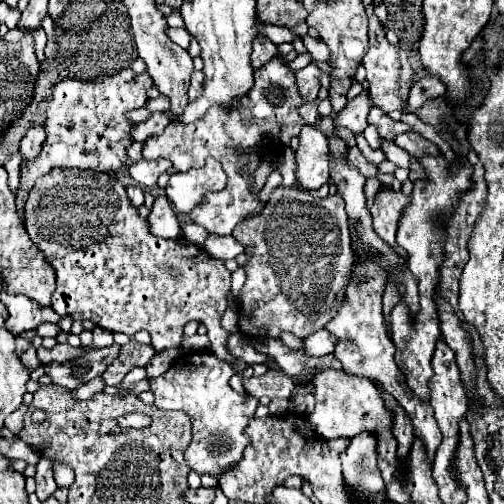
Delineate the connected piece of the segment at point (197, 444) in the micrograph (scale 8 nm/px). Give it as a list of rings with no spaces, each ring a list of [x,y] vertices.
[[[194,352],[184,354],[184,358],[178,358],[168,372],[150,380],[156,408],[182,408],[192,418],[192,442],[186,450],[186,462],[198,474],[208,472],[218,476],[228,466],[234,466],[248,446],[244,428],[254,416],[258,400],[236,394],[228,384],[232,374],[236,372],[228,360],[218,360],[212,352]]]

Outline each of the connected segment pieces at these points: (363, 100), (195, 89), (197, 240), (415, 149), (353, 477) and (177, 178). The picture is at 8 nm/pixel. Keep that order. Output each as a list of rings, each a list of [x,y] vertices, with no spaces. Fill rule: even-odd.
[[[362,90],[362,94],[358,94],[342,112],[338,112],[338,116],[334,118],[336,126],[344,126],[348,130],[352,130],[354,134],[364,132],[366,128],[366,116],[370,110],[370,94],[368,90]]]
[[[196,70],[192,74],[192,82],[190,82],[190,88],[188,88],[188,98],[190,102],[198,100],[198,96],[202,94],[202,88],[204,88],[204,72],[202,70]]]
[[[186,222],[184,228],[182,228],[182,234],[184,234],[184,238],[186,238],[188,242],[192,242],[192,244],[196,244],[196,246],[202,246],[202,244],[206,242],[206,238],[208,238],[206,228],[202,228],[202,226],[194,224],[194,222]]]
[[[402,132],[402,134],[398,134],[394,138],[394,144],[404,148],[406,152],[410,152],[414,158],[422,156],[422,154],[430,154],[430,152],[436,154],[438,152],[436,146],[432,142],[428,142],[428,140],[424,140],[418,132]]]
[[[360,432],[358,436],[350,438],[348,440],[348,448],[340,454],[340,460],[342,460],[342,476],[344,476],[344,484],[346,484],[346,492],[350,494],[360,494],[362,498],[366,500],[374,500],[378,494],[384,494],[386,486],[384,486],[384,480],[378,472],[378,442],[376,442],[376,436],[374,432]]]
[[[210,158],[204,168],[172,174],[166,186],[166,196],[178,214],[190,216],[190,212],[198,204],[202,204],[204,194],[218,192],[224,186],[226,186],[224,170],[216,160]]]

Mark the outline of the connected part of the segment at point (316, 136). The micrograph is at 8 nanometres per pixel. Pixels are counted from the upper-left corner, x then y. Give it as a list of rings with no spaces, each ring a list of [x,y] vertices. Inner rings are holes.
[[[302,126],[298,138],[296,180],[308,190],[320,188],[330,182],[330,146],[326,144],[326,136],[314,126]]]

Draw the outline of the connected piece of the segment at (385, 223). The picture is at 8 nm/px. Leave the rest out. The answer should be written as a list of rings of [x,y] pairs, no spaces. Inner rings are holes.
[[[382,188],[374,204],[370,208],[372,220],[374,220],[374,232],[392,248],[400,248],[396,242],[396,230],[398,230],[398,220],[402,214],[402,208],[410,202],[408,196],[404,196],[402,190],[394,188]]]

